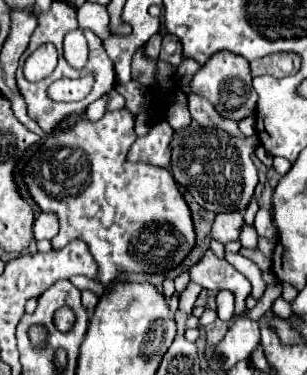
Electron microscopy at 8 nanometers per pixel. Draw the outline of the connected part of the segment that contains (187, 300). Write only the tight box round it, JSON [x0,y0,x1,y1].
[180,282,202,314]

